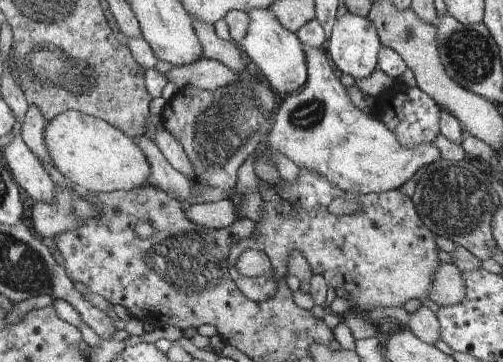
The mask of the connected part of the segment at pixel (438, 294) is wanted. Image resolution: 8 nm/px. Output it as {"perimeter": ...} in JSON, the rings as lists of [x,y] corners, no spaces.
{"perimeter":[[[442,263],[432,281],[427,298],[444,307],[444,305],[460,303],[464,295],[466,295],[466,283],[460,269],[452,263]]]}

